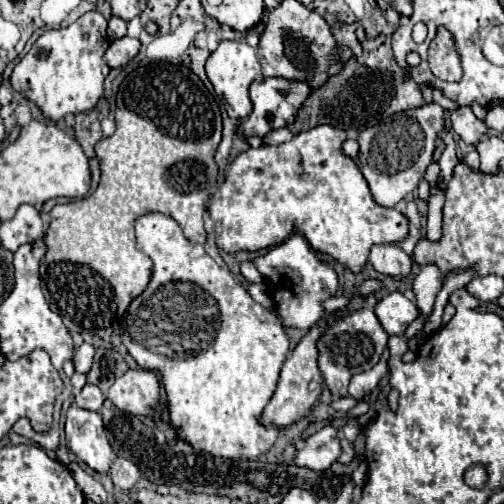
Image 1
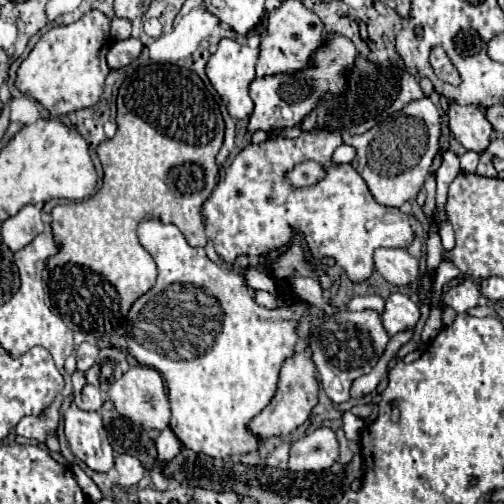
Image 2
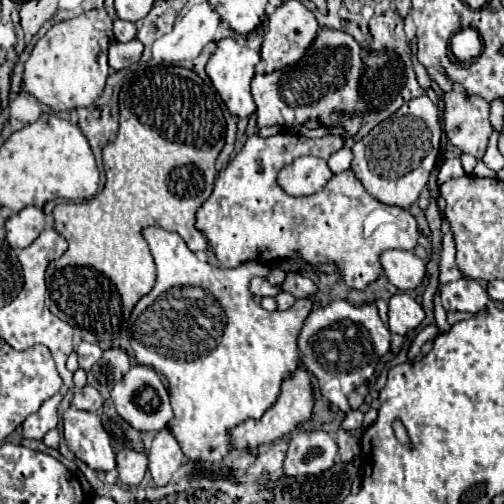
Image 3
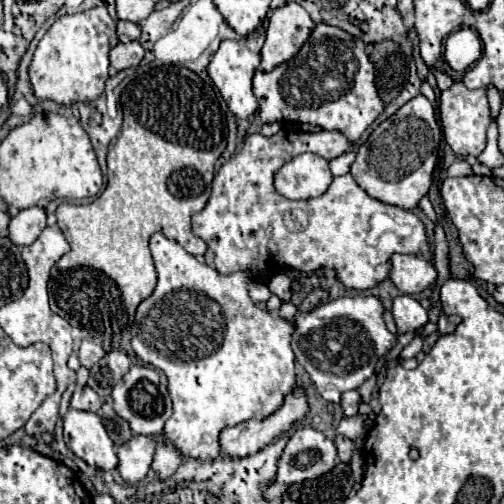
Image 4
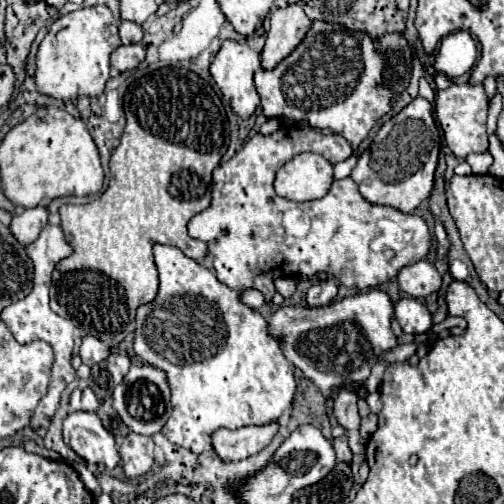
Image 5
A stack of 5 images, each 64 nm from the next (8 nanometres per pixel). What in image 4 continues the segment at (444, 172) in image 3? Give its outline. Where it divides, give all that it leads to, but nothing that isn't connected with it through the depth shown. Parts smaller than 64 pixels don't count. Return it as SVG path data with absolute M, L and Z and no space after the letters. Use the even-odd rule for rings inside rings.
M456 160L452 166L448 166L446 176L468 176L472 174L472 168L464 160Z

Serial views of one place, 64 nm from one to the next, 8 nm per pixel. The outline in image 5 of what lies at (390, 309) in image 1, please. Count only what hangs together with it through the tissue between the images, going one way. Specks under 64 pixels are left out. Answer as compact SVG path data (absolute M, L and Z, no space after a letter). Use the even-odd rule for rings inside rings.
M402 298L394 304L394 318L398 320L400 328L406 334L418 334L418 332L428 332L432 326L432 316L426 310L422 302L416 298Z

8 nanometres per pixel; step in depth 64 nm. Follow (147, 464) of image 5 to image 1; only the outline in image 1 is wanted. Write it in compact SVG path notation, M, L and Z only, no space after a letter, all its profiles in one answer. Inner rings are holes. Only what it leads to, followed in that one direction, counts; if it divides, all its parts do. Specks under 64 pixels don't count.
M116 458L110 468L110 476L112 476L114 486L118 486L122 490L130 490L138 482L140 470L134 462L130 462L126 458Z

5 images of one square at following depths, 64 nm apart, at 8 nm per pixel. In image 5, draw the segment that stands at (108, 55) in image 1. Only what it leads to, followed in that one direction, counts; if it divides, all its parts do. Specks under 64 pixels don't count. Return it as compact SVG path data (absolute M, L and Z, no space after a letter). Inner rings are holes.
M128 44L128 46L118 46L112 56L110 62L118 72L126 72L126 70L134 70L140 62L144 60L144 48L142 44Z

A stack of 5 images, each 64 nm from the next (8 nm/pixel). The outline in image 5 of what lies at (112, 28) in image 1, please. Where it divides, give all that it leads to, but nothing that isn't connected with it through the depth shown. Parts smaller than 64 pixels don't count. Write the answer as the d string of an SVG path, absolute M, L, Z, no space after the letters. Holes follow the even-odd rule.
M122 22L120 24L120 38L122 44L134 44L142 40L142 26L134 24L134 22Z

